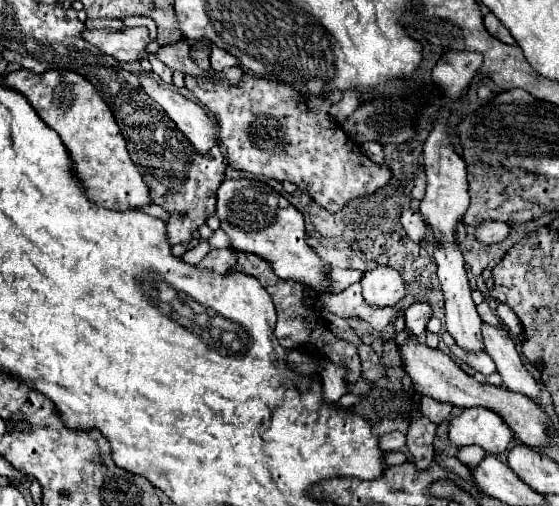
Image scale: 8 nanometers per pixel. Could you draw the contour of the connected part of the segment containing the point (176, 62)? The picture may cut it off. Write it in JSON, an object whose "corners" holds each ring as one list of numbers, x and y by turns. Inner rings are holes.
{"corners":[[184,39,160,47,158,59,164,61,164,65,168,65,172,71,182,71,186,75,196,75,196,77,202,73,198,65,190,59,190,45]]}

